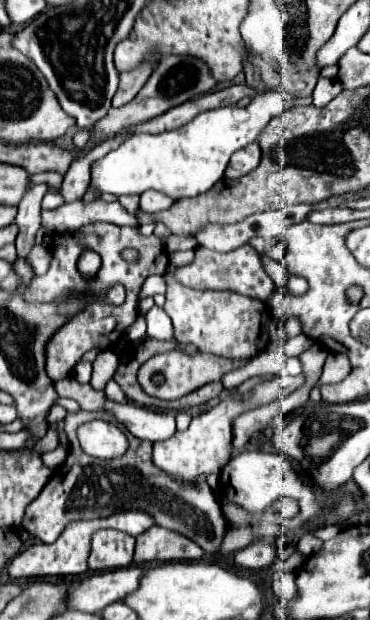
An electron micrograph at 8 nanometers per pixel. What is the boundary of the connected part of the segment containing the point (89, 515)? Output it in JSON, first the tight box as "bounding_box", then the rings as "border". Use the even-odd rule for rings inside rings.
{"bounding_box":[22,411,228,553],"border":[[[78,411],[78,413],[66,415],[64,431],[70,439],[68,457],[60,467],[54,469],[54,473],[48,479],[48,483],[44,485],[42,493],[26,507],[22,527],[30,535],[38,537],[42,543],[54,543],[54,539],[64,531],[64,527],[70,521],[108,517],[118,511],[140,509],[140,511],[150,513],[156,519],[156,525],[190,537],[206,553],[216,553],[228,525],[226,525],[226,519],[222,517],[220,503],[214,499],[212,491],[200,491],[200,489],[208,487],[208,483],[206,481],[202,481],[198,485],[184,483],[184,481],[176,481],[174,477],[158,471],[150,459],[152,453],[150,453],[148,441],[142,441],[134,435],[128,435],[130,449],[120,459],[100,461],[100,459],[86,455],[78,443],[76,429],[82,423],[88,423],[92,419],[114,421],[114,425],[120,427],[118,419],[108,411],[102,411],[102,413]],[[190,487],[198,487],[198,491],[192,491]]]}

